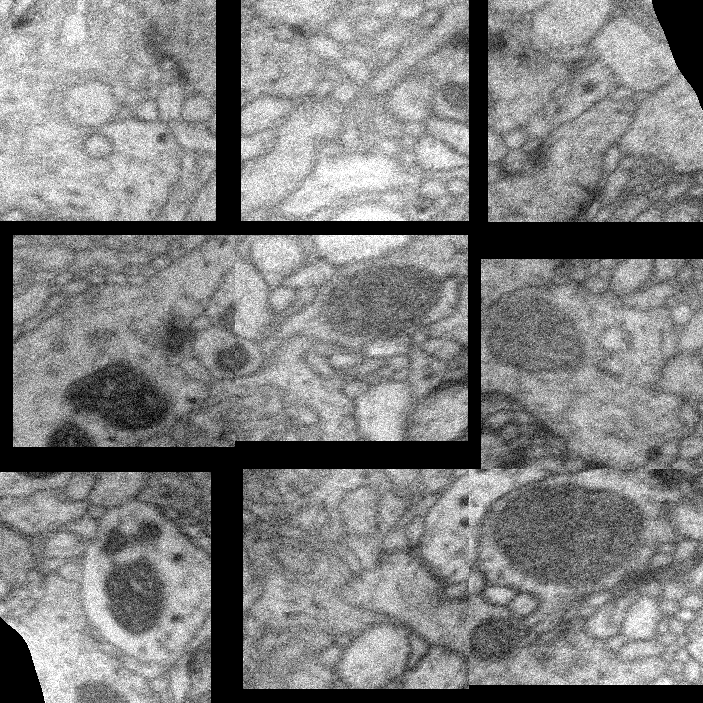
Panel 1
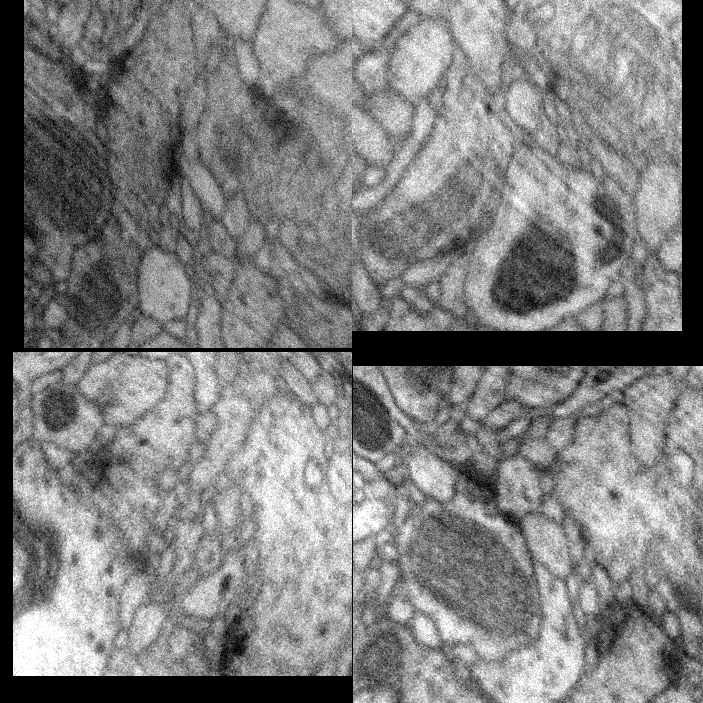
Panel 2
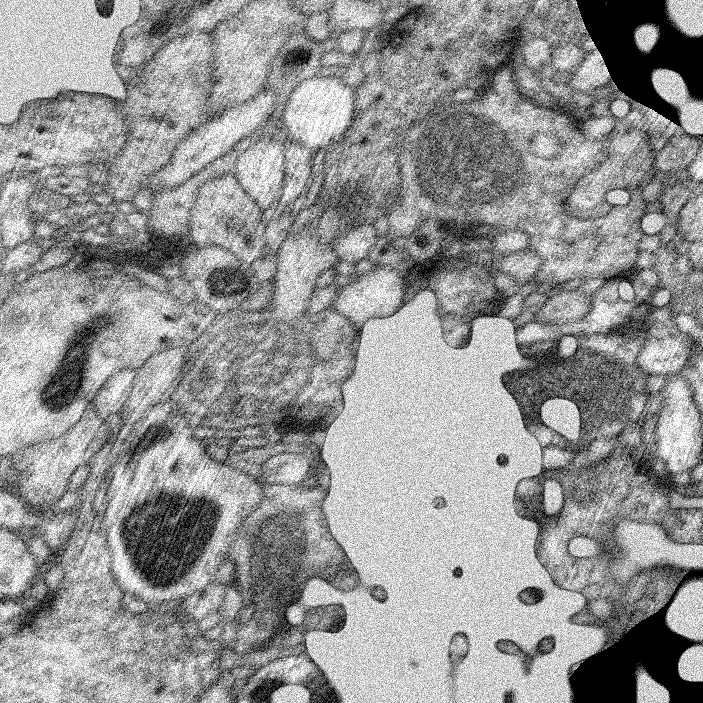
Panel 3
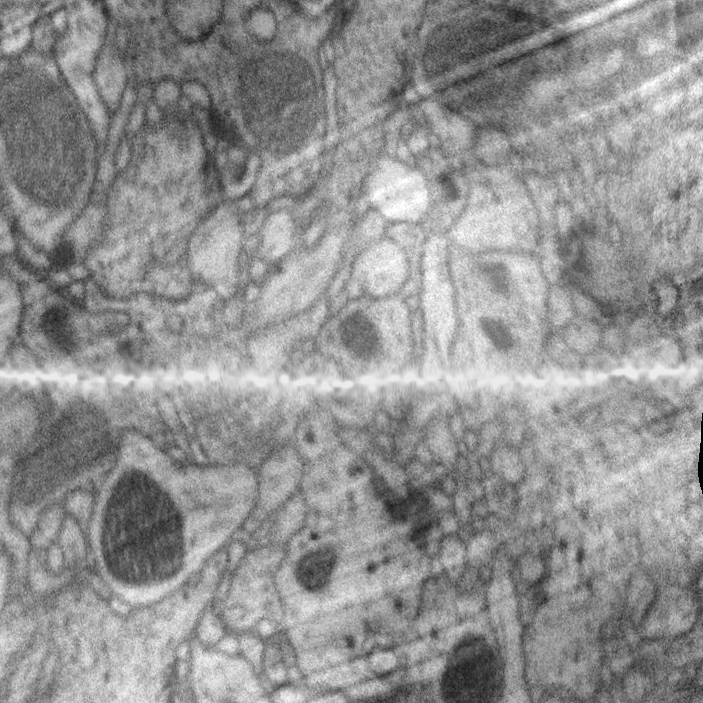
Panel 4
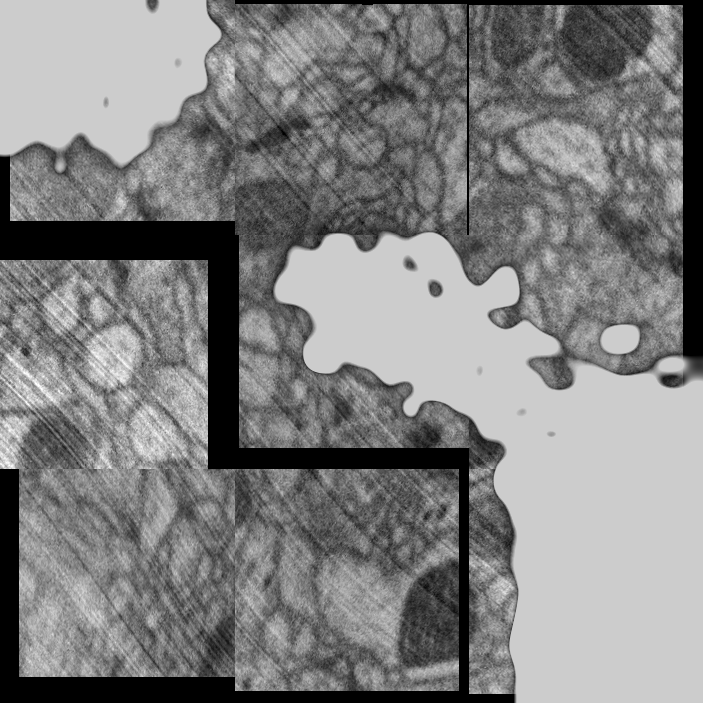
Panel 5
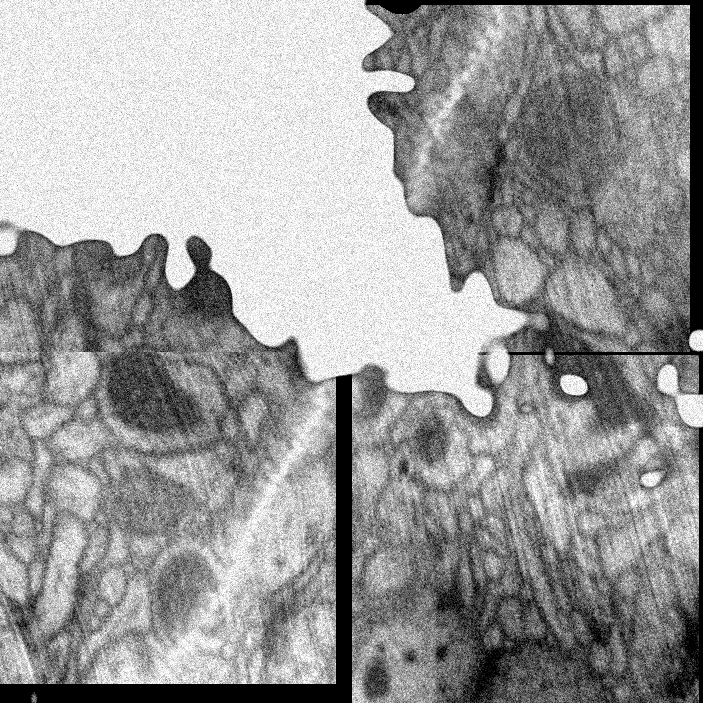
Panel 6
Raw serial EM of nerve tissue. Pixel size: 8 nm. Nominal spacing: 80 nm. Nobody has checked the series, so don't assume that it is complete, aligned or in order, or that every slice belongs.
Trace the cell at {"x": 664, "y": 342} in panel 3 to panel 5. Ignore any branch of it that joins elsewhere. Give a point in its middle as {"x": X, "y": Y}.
{"x": 509, "y": 162}

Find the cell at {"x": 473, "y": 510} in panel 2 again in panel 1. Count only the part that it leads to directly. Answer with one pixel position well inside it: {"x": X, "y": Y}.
{"x": 569, "y": 536}

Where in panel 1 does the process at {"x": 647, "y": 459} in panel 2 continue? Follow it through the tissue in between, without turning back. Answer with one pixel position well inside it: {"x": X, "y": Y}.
{"x": 685, "y": 377}

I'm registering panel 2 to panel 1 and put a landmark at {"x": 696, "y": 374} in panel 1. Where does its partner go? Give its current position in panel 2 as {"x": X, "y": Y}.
{"x": 640, "y": 393}

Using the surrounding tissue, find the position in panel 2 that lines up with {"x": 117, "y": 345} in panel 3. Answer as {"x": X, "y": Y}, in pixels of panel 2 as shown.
{"x": 18, "y": 551}

